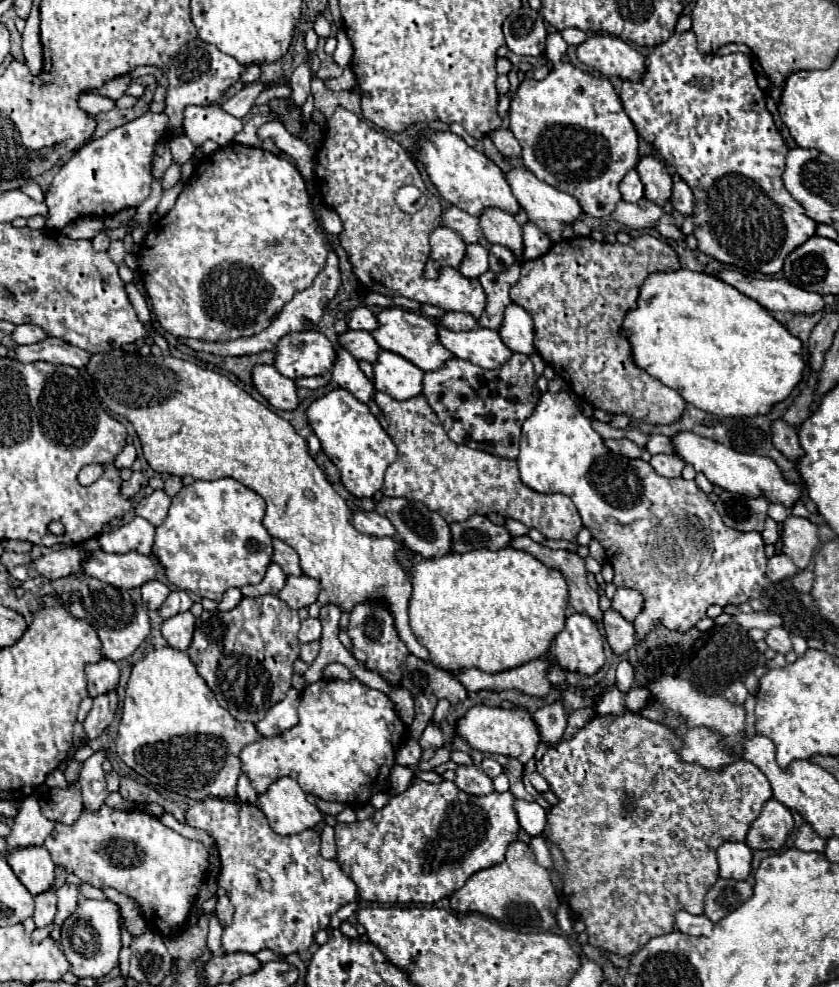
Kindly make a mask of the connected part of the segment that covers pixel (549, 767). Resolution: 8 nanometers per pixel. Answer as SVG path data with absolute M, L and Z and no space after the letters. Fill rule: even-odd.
M637 713L595 715L571 739L561 739L557 745L551 745L547 749L547 753L537 761L537 773L539 773L539 763L541 763L541 775L549 783L549 789L559 799L557 805L551 805L547 809L547 825L545 825L545 833L543 835L545 835L545 839L549 843L557 845L549 846L549 848L554 868L560 873L561 879L563 879L563 893L565 893L565 897L569 901L571 913L573 913L575 919L579 919L579 921L583 921L587 925L587 929L589 929L589 945L605 949L605 951L621 955L621 957L633 955L651 937L671 933L675 929L675 913L677 911L685 909L689 913L703 913L703 897L715 885L715 881L719 879L719 867L717 867L717 859L715 859L715 849L727 839L729 841L745 841L749 825L759 817L761 807L765 805L765 801L769 801L773 797L773 791L771 791L771 785L769 785L767 777L753 763L737 761L737 763L725 767L723 771L705 771L699 765L683 763L677 757L677 753L675 753L679 749L679 745L681 745L679 739L665 725L655 723L655 721L651 721L647 717L641 717ZM711 823L715 825L715 829L709 829Z

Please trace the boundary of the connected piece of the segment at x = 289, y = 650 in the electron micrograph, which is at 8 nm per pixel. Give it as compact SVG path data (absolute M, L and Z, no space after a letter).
M263 595L255 599L243 599L235 609L223 611L203 611L195 625L193 643L189 647L189 657L197 665L199 675L207 681L215 699L223 709L227 709L239 721L257 723L265 713L279 701L285 699L287 689L291 687L293 661L299 657L299 617L295 609L289 609L279 597Z

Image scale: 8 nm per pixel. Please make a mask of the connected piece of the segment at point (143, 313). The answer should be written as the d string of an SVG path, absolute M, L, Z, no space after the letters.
M129 283L129 285L127 285L127 293L129 293L129 299L131 299L131 303L133 303L133 307L135 307L137 315L141 317L141 321L149 323L151 313L149 313L149 309L147 309L147 303L145 303L143 295L141 295L141 293L139 293L139 289L135 287L135 283Z

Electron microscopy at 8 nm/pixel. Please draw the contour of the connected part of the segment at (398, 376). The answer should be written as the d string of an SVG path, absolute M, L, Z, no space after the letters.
M381 351L377 363L373 365L373 373L375 373L375 381L373 381L375 389L387 393L397 401L417 397L423 393L425 373L397 353Z

